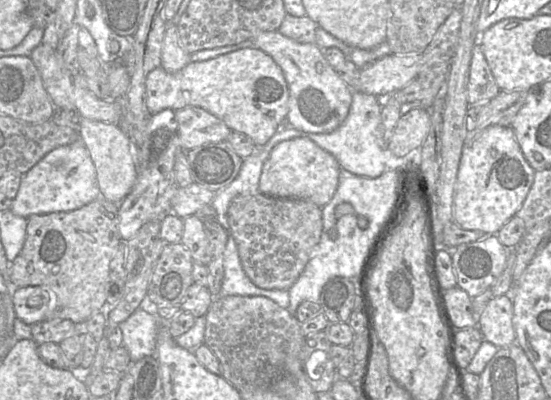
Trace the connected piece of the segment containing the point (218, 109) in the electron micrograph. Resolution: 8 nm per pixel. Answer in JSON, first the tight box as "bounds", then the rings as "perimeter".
{"bounds":[146,48,289,148],"perimeter":[[[259,48],[239,49],[206,61],[190,61],[175,73],[156,67],[147,75],[146,94],[147,107],[152,115],[164,109],[176,111],[189,106],[200,107],[221,119],[231,131],[249,136],[256,148],[264,146],[277,132],[289,110],[289,90],[284,74],[273,58]]]}

